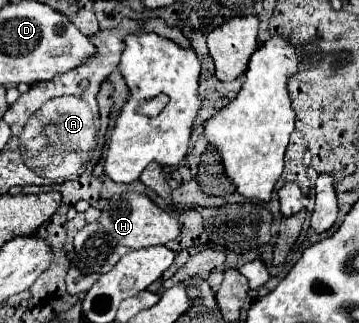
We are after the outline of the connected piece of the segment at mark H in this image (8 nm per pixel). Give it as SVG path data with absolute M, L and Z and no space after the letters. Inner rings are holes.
M126 192L120 196L112 196L112 208L104 206L102 216L86 224L84 230L80 230L74 236L74 266L70 266L66 276L66 288L70 294L86 294L86 290L92 288L92 284L106 272L110 272L116 262L138 248L156 246L156 244L168 244L180 234L180 222L178 218L170 216L166 210L156 206L148 196L138 192Z

